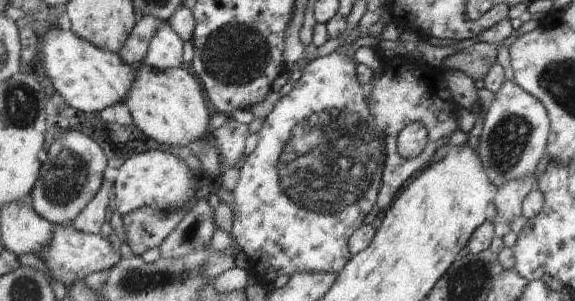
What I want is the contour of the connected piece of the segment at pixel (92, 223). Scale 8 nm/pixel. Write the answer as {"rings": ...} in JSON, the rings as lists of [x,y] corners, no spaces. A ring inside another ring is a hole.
{"rings":[[[108,167],[103,178],[102,186],[92,202],[74,219],[72,225],[79,231],[88,234],[99,234],[102,225],[106,222],[106,210],[112,202],[112,187],[115,186],[116,168]]]}

